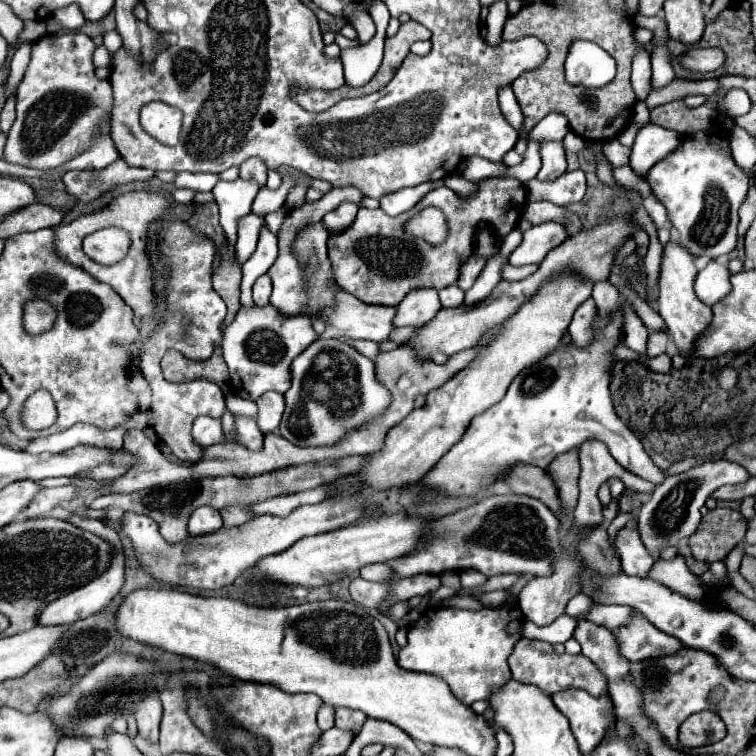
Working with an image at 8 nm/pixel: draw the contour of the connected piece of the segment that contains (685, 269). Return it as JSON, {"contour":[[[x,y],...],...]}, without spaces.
{"contour":[[[667,242],[667,246],[663,248],[663,256],[661,256],[661,274],[659,274],[659,298],[657,298],[657,306],[659,306],[659,314],[667,324],[669,334],[675,340],[675,346],[679,348],[679,352],[685,356],[689,354],[689,350],[693,348],[695,338],[711,324],[711,308],[707,304],[703,304],[693,290],[693,282],[697,276],[697,268],[695,268],[695,256],[691,256],[679,242]]]}

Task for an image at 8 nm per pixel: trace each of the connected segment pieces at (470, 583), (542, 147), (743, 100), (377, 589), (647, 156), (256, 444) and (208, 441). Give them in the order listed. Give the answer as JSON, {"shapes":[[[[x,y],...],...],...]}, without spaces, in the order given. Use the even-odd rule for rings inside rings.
{"shapes":[[[[469,568],[469,570],[463,570],[463,572],[461,572],[461,586],[463,586],[463,588],[475,588],[475,586],[483,584],[485,580],[487,580],[487,576],[481,574],[481,572],[475,570],[475,568]]],[[[545,140],[539,144],[539,154],[541,154],[541,170],[537,174],[539,180],[555,180],[567,170],[563,142]]],[[[729,90],[723,98],[717,100],[717,108],[727,110],[731,118],[737,118],[741,114],[747,114],[751,108],[751,100],[745,90]]],[[[355,578],[349,586],[349,592],[353,602],[367,608],[375,608],[381,600],[387,598],[389,584],[377,584],[377,582],[367,582],[363,578]]],[[[647,124],[639,130],[633,152],[631,152],[631,168],[637,176],[645,176],[647,170],[673,152],[681,144],[681,136],[657,124]]],[[[235,416],[235,426],[237,426],[237,434],[239,434],[239,444],[247,446],[249,450],[261,450],[263,448],[263,434],[257,428],[255,420]]],[[[199,416],[193,422],[193,438],[197,444],[201,446],[213,446],[213,444],[221,444],[223,442],[223,428],[221,428],[221,420],[211,418],[211,416]]]]}

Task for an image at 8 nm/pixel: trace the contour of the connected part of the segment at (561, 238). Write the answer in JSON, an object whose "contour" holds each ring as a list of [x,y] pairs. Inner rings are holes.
{"contour":[[[543,222],[531,226],[523,234],[521,246],[509,256],[511,266],[525,266],[525,264],[539,264],[549,250],[559,246],[567,240],[567,232],[559,222]]]}

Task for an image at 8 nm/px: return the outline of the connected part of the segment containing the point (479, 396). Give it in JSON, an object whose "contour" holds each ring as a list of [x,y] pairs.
{"contour":[[[555,278],[555,282],[547,282],[531,302],[525,302],[511,318],[507,318],[507,322],[503,322],[501,332],[483,348],[483,354],[479,354],[467,370],[455,374],[455,378],[439,390],[431,390],[423,408],[413,410],[403,422],[389,430],[383,450],[369,456],[371,462],[367,462],[367,474],[359,476],[377,488],[403,486],[421,480],[439,458],[461,440],[475,414],[497,404],[525,366],[545,358],[559,346],[575,306],[591,296],[591,286],[591,282],[575,282],[575,278]]]}

